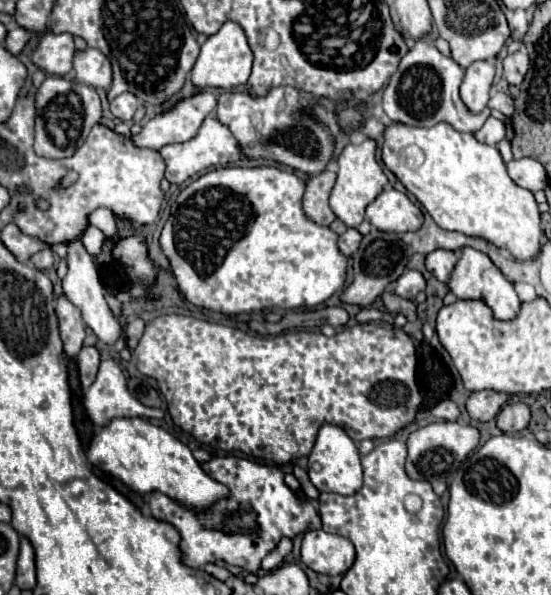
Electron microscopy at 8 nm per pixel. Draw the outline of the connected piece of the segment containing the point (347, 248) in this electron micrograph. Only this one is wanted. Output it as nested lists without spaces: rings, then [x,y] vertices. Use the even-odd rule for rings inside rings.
[[[350,228],[350,230],[346,230],[346,232],[338,238],[338,248],[340,248],[340,252],[342,252],[344,256],[352,256],[352,254],[358,250],[360,240],[362,240],[362,234],[360,234],[358,230]]]

